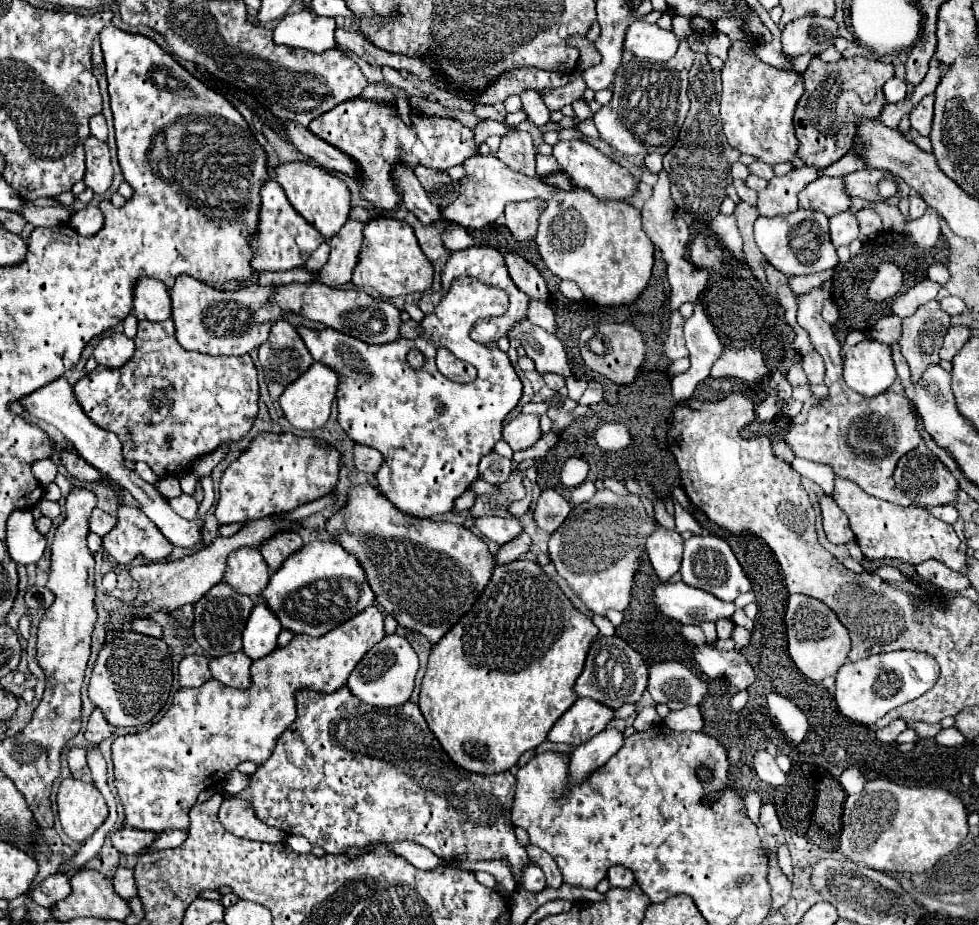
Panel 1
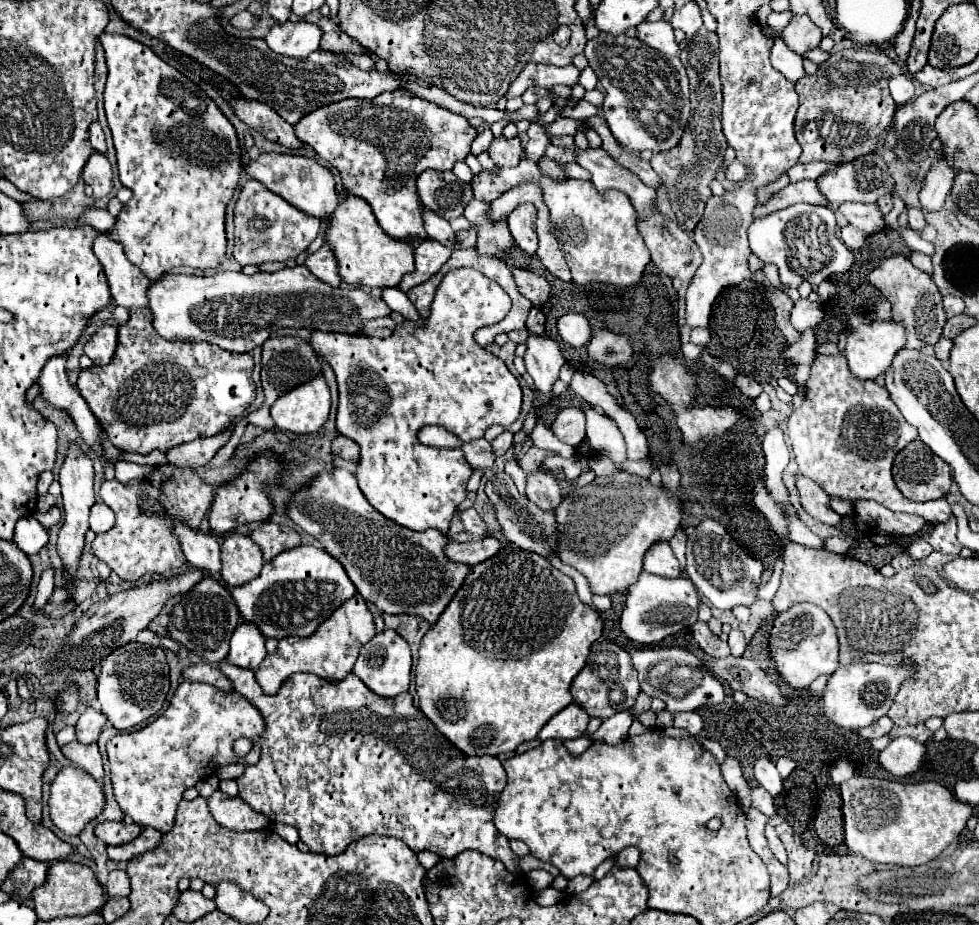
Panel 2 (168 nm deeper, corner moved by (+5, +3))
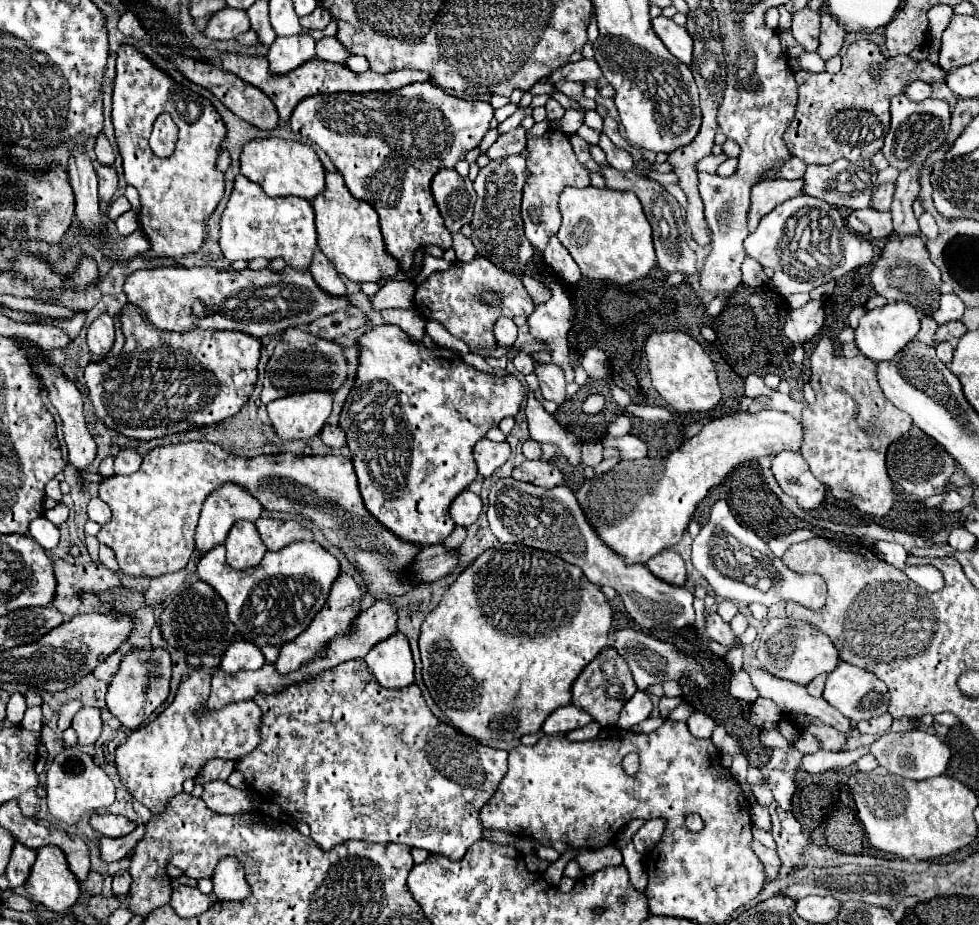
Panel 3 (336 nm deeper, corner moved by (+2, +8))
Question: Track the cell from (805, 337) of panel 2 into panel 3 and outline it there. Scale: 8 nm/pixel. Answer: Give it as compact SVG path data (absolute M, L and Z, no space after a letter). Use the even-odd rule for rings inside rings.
M809 301L801 309L789 313L783 333L793 347L803 347L823 327L823 305L821 301Z

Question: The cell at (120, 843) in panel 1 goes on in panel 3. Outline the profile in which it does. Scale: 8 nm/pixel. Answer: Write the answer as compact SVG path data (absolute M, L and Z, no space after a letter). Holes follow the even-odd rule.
M91 815L89 823L97 833L105 837L123 837L137 827L133 821L119 815Z

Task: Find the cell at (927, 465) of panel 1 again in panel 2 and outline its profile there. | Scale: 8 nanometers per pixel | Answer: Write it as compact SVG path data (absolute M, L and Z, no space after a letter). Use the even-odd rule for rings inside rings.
M918 438L912 440L906 448L902 448L896 454L894 466L892 466L892 476L894 476L898 490L912 502L928 502L928 500L942 498L942 496L946 496L946 492L950 490L950 484L952 484L950 466L940 456L934 456L934 452L930 452L930 448L926 448L926 444L922 444L922 440L918 440Z

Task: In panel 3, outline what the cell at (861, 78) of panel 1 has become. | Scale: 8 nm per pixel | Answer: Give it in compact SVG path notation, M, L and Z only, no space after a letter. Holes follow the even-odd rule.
M861 39L849 45L843 55L841 71L831 75L827 71L799 71L795 73L799 85L797 113L785 131L789 151L807 165L829 165L837 159L871 159L881 147L889 131L889 101L901 95L901 87L913 79L927 83L945 83L947 71L929 59L915 61L911 57L883 57L877 45Z

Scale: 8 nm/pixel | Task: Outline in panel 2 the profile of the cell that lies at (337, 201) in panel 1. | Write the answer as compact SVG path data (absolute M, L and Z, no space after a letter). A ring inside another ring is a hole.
M262 152L258 158L250 160L244 166L244 170L250 178L258 180L270 192L282 196L286 202L290 202L292 206L296 206L298 210L306 214L326 218L338 206L338 194L334 190L334 176L330 174L328 168L318 164L314 158L296 156L296 154L276 154L276 152L264 154Z

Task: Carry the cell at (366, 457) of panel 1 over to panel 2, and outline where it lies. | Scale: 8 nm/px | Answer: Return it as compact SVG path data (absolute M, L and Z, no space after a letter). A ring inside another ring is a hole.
M336 436L332 440L332 454L344 458L344 460L352 460L352 462L358 462L358 456L360 456L360 448L354 440L346 438L346 436Z

